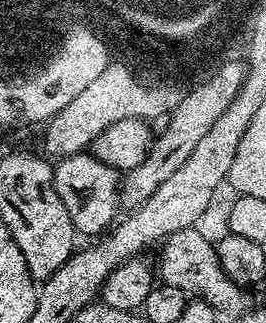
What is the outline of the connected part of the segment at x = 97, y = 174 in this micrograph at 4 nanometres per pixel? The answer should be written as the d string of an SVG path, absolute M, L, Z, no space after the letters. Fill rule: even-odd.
M92 153L61 156L53 168L54 188L60 201L64 201L64 209L68 209L68 217L72 217L75 232L79 236L101 236L120 211L120 173L112 165L104 165L104 161Z

